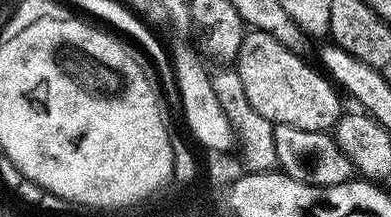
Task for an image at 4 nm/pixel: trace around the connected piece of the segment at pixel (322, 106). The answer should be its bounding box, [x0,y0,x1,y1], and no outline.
[237,29,341,132]

